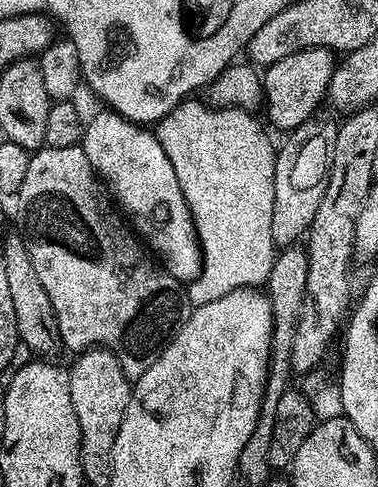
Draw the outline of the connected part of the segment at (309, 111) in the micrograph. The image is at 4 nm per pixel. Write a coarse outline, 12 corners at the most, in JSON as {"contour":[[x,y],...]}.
{"contour":[[332,50],[285,55],[261,73],[266,120],[290,131],[316,116]]}

